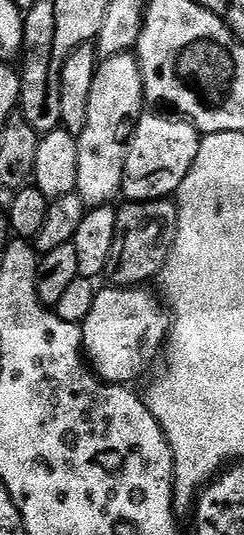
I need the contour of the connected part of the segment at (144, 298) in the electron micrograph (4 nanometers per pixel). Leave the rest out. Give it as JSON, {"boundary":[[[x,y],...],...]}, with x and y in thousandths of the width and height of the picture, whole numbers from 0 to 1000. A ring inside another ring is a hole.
{"boundary":[[[443,535],[443,536],[447,538],[418,536],[410,544],[402,544],[398,555],[389,557],[389,572],[373,572],[373,587],[357,587],[357,594],[348,596],[348,604],[340,607],[340,658],[344,664],[357,667],[361,679],[373,682],[377,693],[393,697],[393,701],[410,705],[410,708],[426,712],[426,716],[471,718],[484,721],[512,721],[525,720],[533,714],[545,714],[529,710],[553,708],[557,703],[570,701],[574,695],[590,692],[594,679],[602,679],[611,673],[611,626],[619,626],[623,621],[631,621],[635,626],[672,630],[680,622],[689,622],[701,611],[701,591],[697,585],[684,581],[680,570],[664,566],[664,563],[648,559],[639,551],[631,551],[635,555],[627,555],[619,548],[594,546],[611,542],[582,542],[574,536],[553,536],[553,538],[488,538],[475,535]]]}

